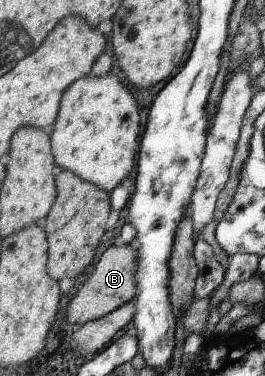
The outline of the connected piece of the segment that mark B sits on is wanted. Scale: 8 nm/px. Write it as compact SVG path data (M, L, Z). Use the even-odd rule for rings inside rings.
M109 243L99 257L100 260L96 262L92 274L68 304L66 321L71 325L80 322L86 324L104 318L137 297L138 251L136 248L131 244L118 246Z

